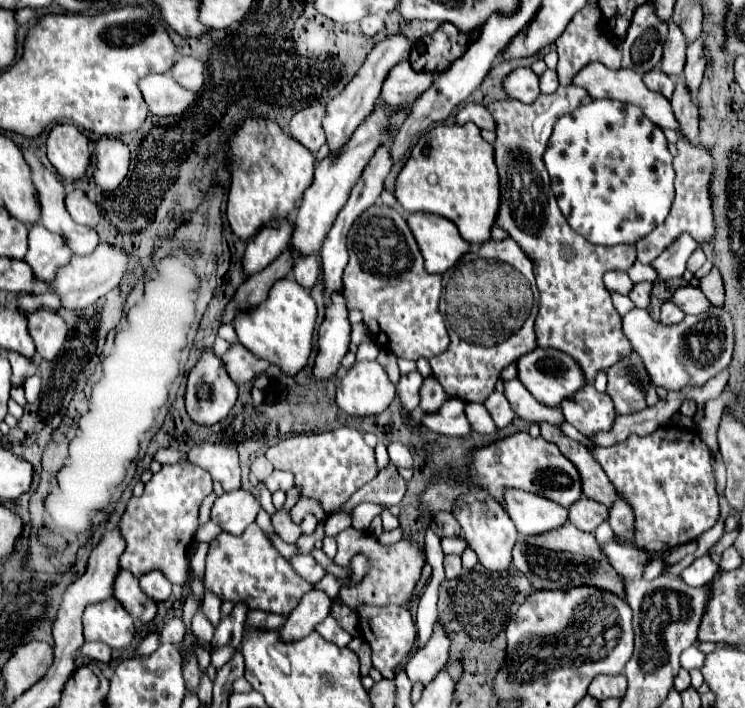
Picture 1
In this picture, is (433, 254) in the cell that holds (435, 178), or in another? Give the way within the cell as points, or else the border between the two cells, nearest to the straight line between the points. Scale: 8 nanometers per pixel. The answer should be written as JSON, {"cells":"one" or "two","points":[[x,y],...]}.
{"cells":"two","points":[[402,211],[410,213],[430,212],[453,221],[458,228],[460,237],[463,237],[464,241],[467,241],[471,246]]}

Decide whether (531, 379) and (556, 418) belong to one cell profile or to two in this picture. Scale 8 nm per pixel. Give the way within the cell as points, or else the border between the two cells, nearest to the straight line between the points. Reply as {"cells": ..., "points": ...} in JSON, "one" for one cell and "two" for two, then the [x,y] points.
{"cells":"two","points":[[517,378],[520,378],[522,385],[540,403],[559,407]]}

